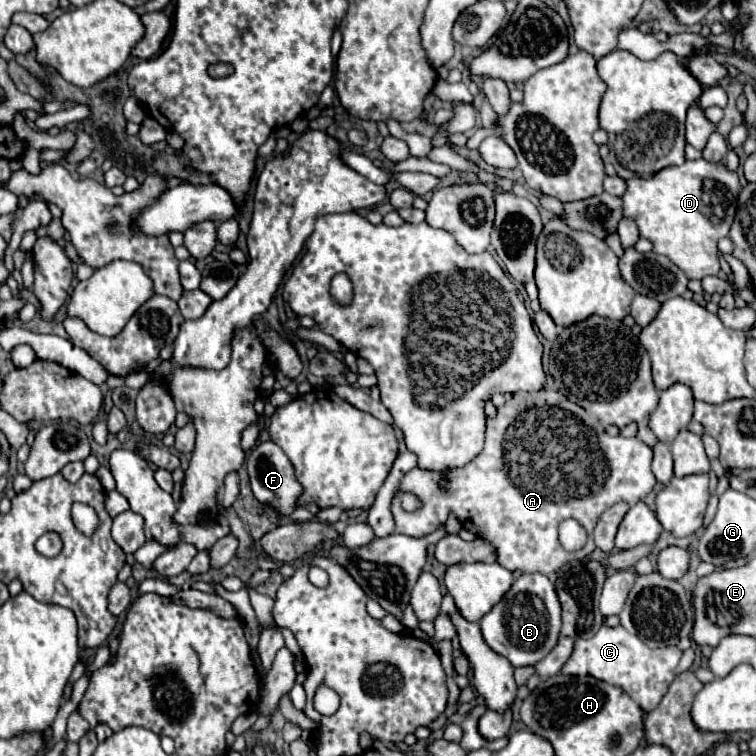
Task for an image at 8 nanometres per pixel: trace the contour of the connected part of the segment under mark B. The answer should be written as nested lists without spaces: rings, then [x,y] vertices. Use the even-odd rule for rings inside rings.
[[[541,573],[521,575],[479,625],[485,643],[491,647],[499,641],[505,647],[505,657],[513,667],[537,665],[557,645],[561,629],[561,605],[557,603],[553,583]]]

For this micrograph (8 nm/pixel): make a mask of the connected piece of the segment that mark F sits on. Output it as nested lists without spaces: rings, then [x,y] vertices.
[[[265,441],[253,447],[251,455],[247,457],[247,469],[249,469],[253,495],[263,505],[275,509],[279,515],[285,515],[285,517],[289,517],[297,509],[297,501],[303,495],[303,485],[297,481],[295,469],[279,445],[275,445],[273,441]]]

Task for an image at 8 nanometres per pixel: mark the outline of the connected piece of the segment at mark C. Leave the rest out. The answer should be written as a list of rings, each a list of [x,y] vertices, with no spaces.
[[[603,625],[591,639],[577,639],[575,649],[567,663],[563,665],[565,675],[591,675],[599,681],[609,685],[621,687],[645,713],[653,711],[663,695],[667,693],[669,685],[677,677],[677,665],[681,659],[681,651],[673,647],[663,649],[649,649],[641,639],[619,627]]]

